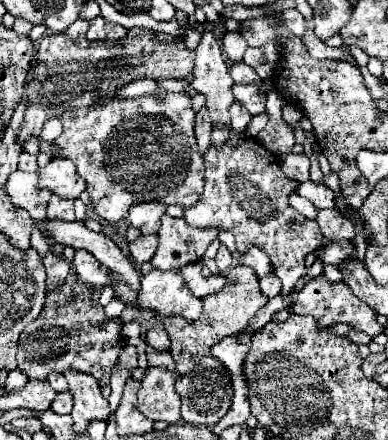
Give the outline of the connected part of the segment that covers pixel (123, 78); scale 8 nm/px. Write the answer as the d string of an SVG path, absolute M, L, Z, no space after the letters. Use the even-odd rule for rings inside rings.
M144 27L130 29L126 39L116 43L92 42L85 36L67 42L64 33L42 37L26 79L24 99L28 109L20 129L20 139L26 141L30 137L40 137L44 121L60 117L64 111L76 107L94 105L104 97L114 97L134 79L184 79L192 73L194 55L196 53L186 47L184 35L174 37L170 43L162 43L156 33Z

